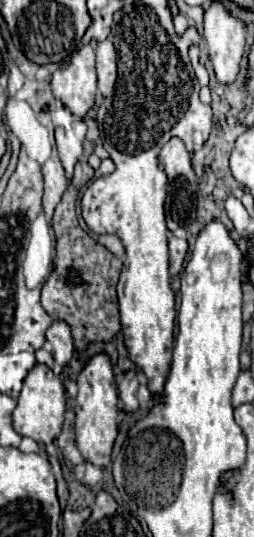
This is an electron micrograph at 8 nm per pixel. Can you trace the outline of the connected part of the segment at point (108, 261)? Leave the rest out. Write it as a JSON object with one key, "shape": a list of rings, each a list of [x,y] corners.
{"shape":[[[80,158],[74,176],[70,180],[70,186],[54,210],[52,228],[56,232],[56,260],[54,260],[52,276],[42,286],[44,310],[54,320],[66,320],[70,324],[76,350],[84,350],[86,344],[94,340],[108,342],[120,330],[116,284],[122,272],[122,260],[116,258],[106,246],[90,238],[90,234],[80,228],[74,212],[78,190],[86,186],[86,182],[92,176],[94,176],[94,168],[88,164],[86,158]]]}

